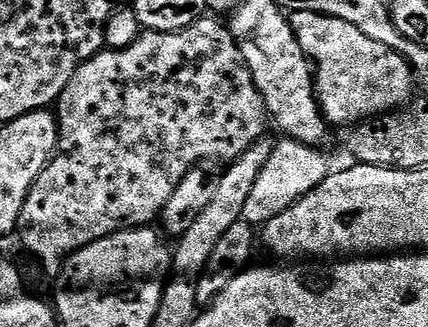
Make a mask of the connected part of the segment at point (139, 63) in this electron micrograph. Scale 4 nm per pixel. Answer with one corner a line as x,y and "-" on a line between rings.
202,16
197,22
193,22
187,28
175,32
159,32
158,30
145,30
131,44
122,50
104,49
94,58
89,58
71,76
67,88
63,88
61,95
55,103
57,116
57,150
43,172
35,180
27,200
23,204
23,212
19,212
19,224
16,237
41,261
41,266
52,276
60,275
61,267
65,259
73,257
76,250
84,250
87,244
95,240
103,240
103,236
111,236
117,230
127,230
131,226
150,225
160,215
167,200
175,192
176,186
190,169
204,163
204,158
210,158
213,162
228,164
234,162
251,144
255,144
261,138
266,137
265,122
267,123
267,111
261,93
257,91
257,85
253,79
253,73
245,66
243,56
231,36
228,25
224,21
213,16

